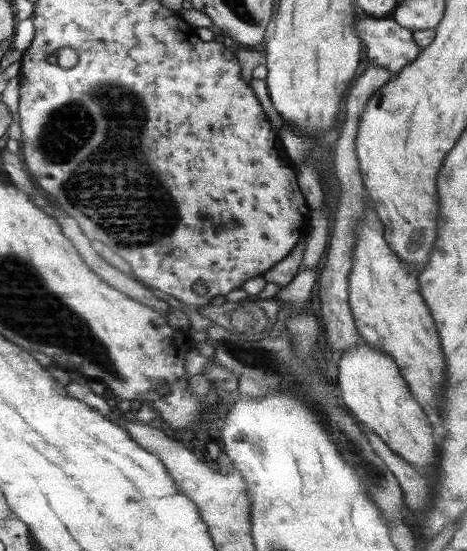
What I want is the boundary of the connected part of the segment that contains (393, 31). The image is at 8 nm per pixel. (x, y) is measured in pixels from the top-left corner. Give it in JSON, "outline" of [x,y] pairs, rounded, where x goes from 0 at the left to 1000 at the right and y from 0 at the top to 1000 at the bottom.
{"outline":[[[762,33],[760,54],[786,94],[786,113],[831,131],[852,131],[899,94],[880,56],[837,34]]]}

